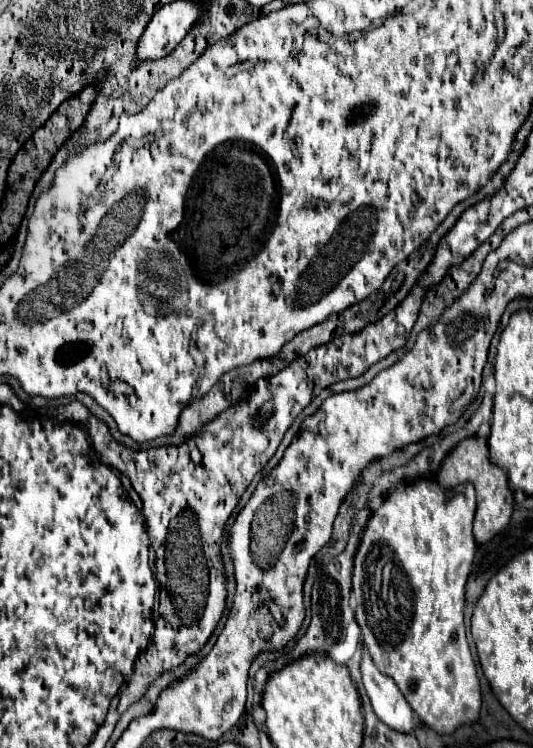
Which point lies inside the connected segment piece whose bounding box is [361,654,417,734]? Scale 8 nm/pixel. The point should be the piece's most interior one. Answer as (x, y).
(388, 703)

